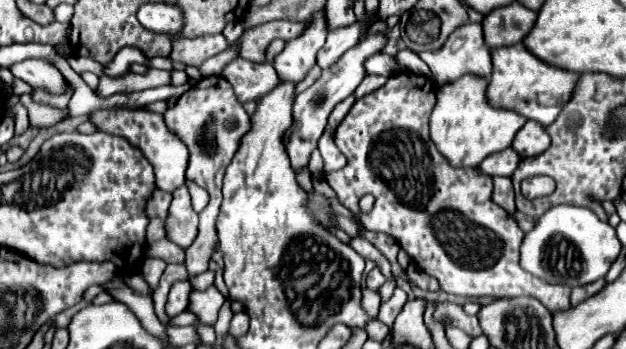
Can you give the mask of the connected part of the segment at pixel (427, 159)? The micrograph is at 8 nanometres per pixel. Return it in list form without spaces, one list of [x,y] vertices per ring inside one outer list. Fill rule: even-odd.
[[[402,71],[390,77],[384,87],[364,95],[354,103],[344,121],[336,129],[336,145],[348,159],[348,165],[340,171],[326,175],[328,185],[338,195],[338,201],[350,209],[360,225],[368,231],[382,231],[394,237],[402,249],[414,259],[414,263],[428,275],[440,281],[442,291],[464,295],[464,297],[536,297],[554,315],[556,311],[566,311],[570,307],[570,287],[548,285],[542,279],[528,275],[518,263],[518,249],[524,233],[520,231],[514,217],[492,201],[492,177],[480,175],[478,171],[460,171],[452,167],[436,151],[430,133],[428,119],[432,107],[436,105],[436,85],[432,79]],[[428,173],[432,173],[432,195],[428,199]],[[366,195],[374,195],[374,207],[370,213],[362,213],[358,201]]]

